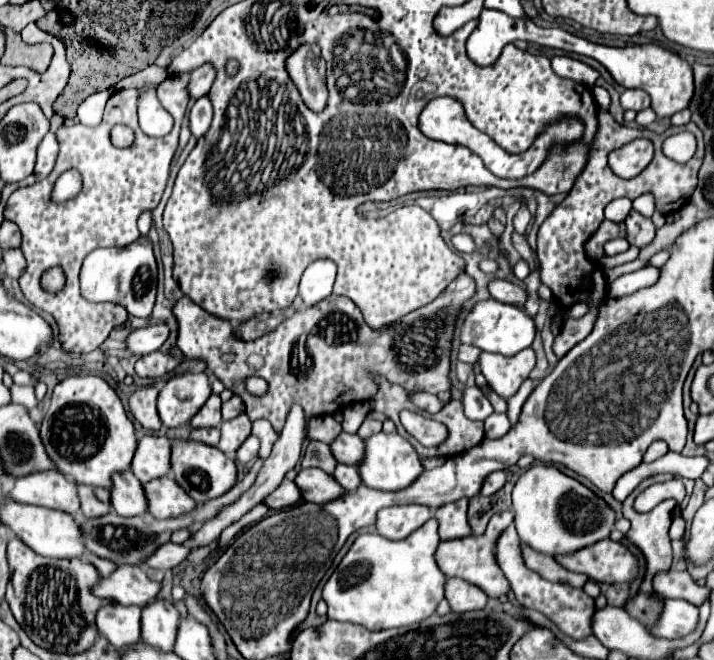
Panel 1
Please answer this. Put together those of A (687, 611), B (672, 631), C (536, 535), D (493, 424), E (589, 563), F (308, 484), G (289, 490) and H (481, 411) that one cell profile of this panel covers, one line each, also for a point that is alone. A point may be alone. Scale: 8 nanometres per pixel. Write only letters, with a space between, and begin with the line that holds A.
A B
C
D
E
F
G
H

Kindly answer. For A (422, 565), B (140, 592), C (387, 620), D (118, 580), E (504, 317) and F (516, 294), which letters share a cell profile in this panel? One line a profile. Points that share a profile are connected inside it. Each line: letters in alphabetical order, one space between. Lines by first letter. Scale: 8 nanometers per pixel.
A C
B D
E
F

